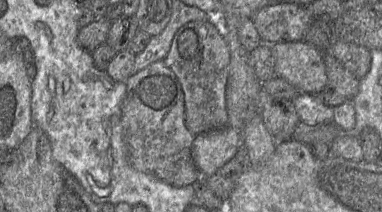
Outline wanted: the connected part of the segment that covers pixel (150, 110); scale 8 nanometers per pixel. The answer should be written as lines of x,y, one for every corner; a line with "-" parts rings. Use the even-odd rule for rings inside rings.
159,60
151,63
142,70
136,72
128,78
126,81
126,94
121,104
122,111
122,125
124,130
124,140
128,150
128,158
132,167
140,172
151,175
167,184
170,184
174,187
182,187
187,185
192,185
199,179
201,179
201,173
198,168
195,166
192,159
192,144
196,135
191,133
185,124
185,102
184,102
184,93
181,87
181,84
174,74
174,72
165,65
163,60

